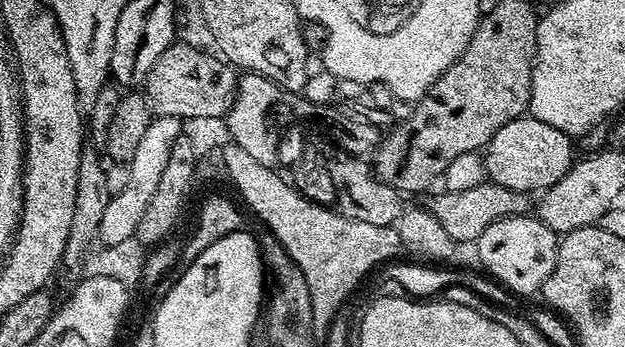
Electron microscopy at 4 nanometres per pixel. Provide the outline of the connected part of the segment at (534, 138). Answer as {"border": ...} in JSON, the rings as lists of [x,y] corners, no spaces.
{"border":[[[525,114],[514,118],[514,122],[506,122],[506,126],[496,131],[483,153],[484,171],[487,179],[498,186],[540,194],[545,188],[554,186],[554,182],[572,168],[572,144],[573,137],[562,130],[554,130],[554,126],[546,126],[546,122],[538,122],[538,118],[531,114]]]}

